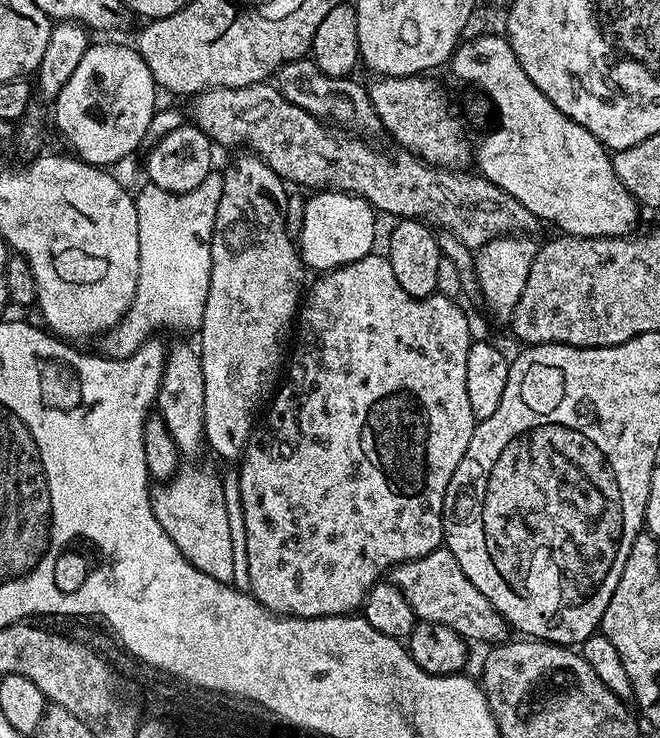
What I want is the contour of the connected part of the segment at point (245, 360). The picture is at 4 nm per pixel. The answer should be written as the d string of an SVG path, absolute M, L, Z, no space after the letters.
M251 159L238 161L236 169L224 176L222 198L218 202L216 221L212 227L210 290L198 329L198 355L205 392L202 434L220 457L232 461L243 453L254 424L253 413L262 400L271 395L277 381L281 379L286 364L284 339L291 328L293 331L298 305L302 300L300 256L292 245L292 232L285 216L289 197L289 193L284 192L285 181L274 174L274 170L270 170L270 166L266 166L263 160Z

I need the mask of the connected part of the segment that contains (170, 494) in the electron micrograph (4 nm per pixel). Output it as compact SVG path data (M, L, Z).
M200 468L177 471L171 477L164 496L155 497L154 513L164 533L189 563L210 578L228 582L235 574L232 552L232 524L228 521L228 504L223 495L216 496L212 480Z

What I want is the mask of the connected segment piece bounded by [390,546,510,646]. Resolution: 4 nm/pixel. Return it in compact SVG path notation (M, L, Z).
M447 547L435 548L417 560L409 560L407 564L398 564L390 572L391 583L403 593L412 611L421 621L429 624L445 624L450 626L465 640L485 640L488 646L496 646L509 639L510 624L500 611L487 600L466 578L462 566L458 566L458 558L448 551Z

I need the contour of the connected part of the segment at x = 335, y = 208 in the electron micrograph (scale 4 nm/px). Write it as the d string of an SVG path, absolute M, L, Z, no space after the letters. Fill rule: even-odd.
M343 190L330 191L317 191L316 204L309 203L304 213L304 224L312 227L312 256L316 260L324 260L328 270L360 260L373 251L378 218L373 205L364 197L348 195Z

